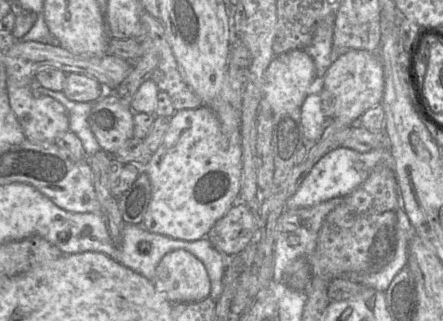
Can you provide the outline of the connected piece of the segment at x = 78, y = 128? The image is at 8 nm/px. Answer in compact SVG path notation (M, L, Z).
M35 80L31 82L30 87L34 93L50 96L66 108L69 117L69 130L81 140L86 158L101 150L89 124L90 112L95 102L72 101L62 91L52 91L42 87Z

